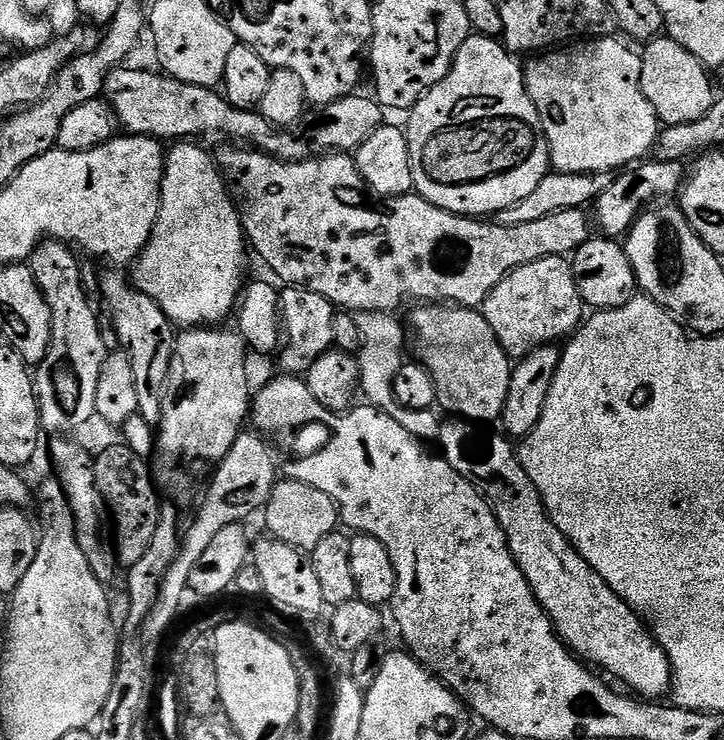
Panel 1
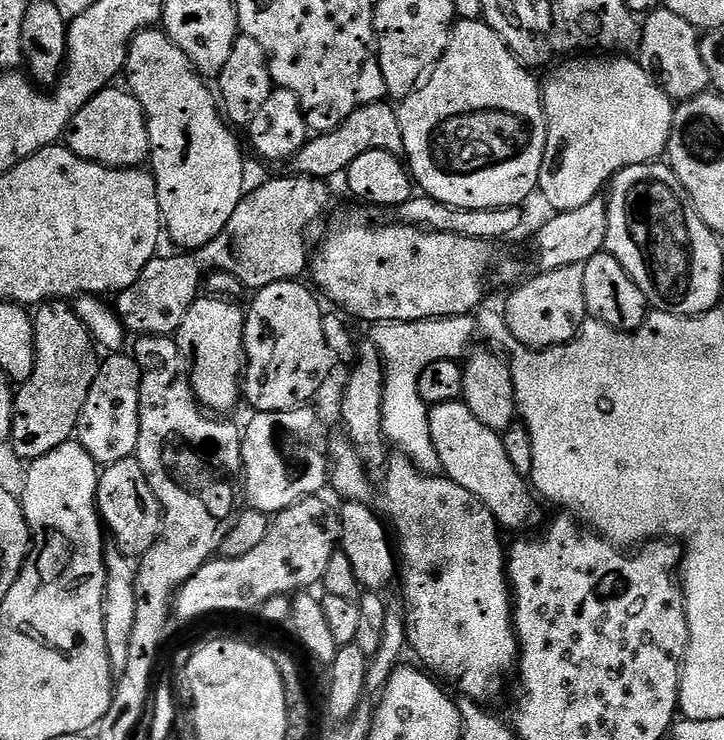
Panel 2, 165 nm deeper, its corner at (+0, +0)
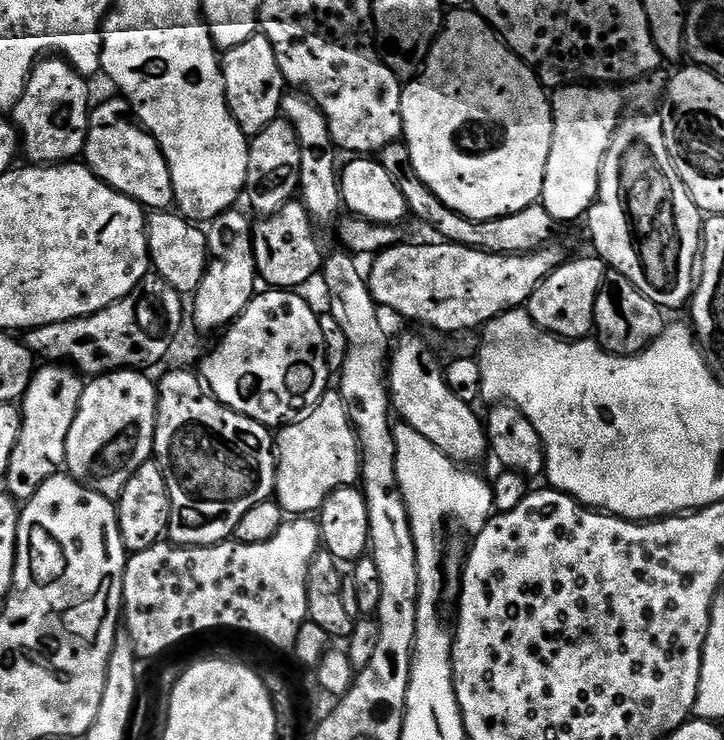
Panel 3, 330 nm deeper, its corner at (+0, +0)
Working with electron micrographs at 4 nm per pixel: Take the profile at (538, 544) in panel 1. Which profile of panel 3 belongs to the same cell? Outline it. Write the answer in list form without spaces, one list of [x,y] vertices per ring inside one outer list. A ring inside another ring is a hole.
[[[416,336],[402,337],[400,345],[391,349],[386,379],[395,415],[400,415],[403,423],[418,430],[422,438],[434,442],[442,454],[464,466],[471,465],[471,460],[482,459],[484,452],[486,456],[489,447],[485,421],[476,417],[477,409],[473,405],[462,402],[462,398],[450,390],[444,368],[436,361],[426,341]]]

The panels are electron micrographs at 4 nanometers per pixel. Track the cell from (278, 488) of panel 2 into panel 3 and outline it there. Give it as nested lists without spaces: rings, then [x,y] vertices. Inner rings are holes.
[[[329,390],[313,406],[311,412],[293,424],[285,424],[279,429],[274,440],[276,453],[276,490],[274,499],[285,513],[300,518],[305,514],[319,513],[324,507],[326,498],[334,490],[355,485],[360,480],[360,439],[352,428],[344,399],[339,391]]]

